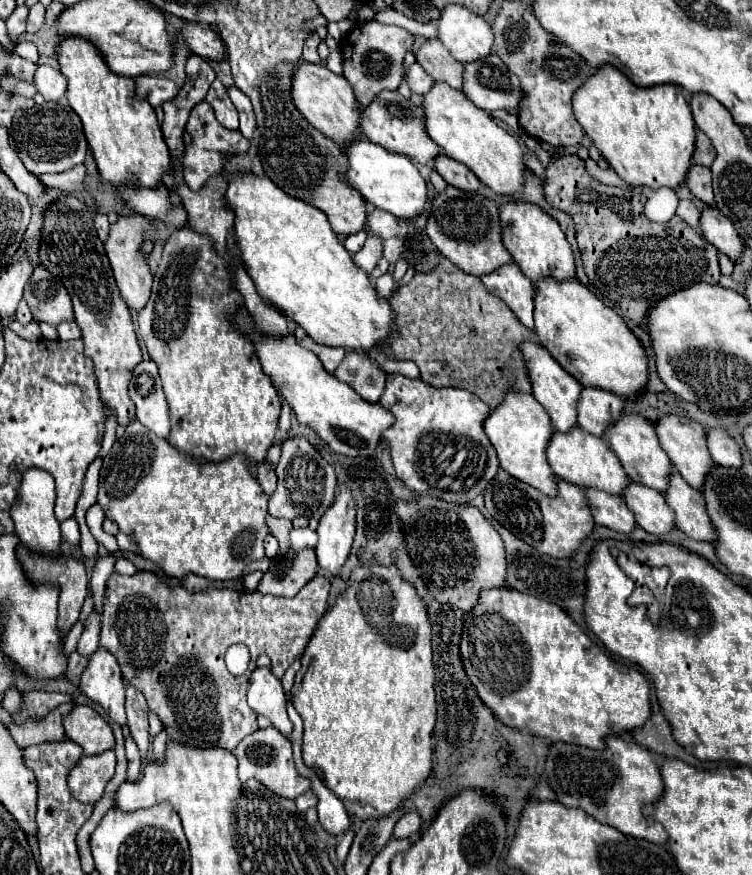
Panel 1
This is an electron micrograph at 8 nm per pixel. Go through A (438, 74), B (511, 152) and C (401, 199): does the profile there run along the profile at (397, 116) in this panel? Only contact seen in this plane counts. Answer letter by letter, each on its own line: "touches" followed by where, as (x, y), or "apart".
A: apart
B: touches (428, 133)
C: touches (388, 150)

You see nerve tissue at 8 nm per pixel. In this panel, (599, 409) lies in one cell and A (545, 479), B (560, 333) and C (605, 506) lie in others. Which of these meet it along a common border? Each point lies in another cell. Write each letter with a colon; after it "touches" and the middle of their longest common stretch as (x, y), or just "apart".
A: apart
B: touches (606, 390)
C: apart

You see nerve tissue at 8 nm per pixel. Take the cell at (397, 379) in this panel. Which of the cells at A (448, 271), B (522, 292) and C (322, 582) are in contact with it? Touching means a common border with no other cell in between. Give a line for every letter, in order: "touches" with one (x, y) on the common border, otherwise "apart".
A: touches (458, 388)
B: apart
C: apart

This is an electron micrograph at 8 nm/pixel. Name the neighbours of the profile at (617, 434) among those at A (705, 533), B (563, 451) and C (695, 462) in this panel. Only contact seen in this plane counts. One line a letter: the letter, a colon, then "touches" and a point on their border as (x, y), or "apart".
A: touches (669, 482)
B: touches (618, 458)
C: touches (663, 448)

